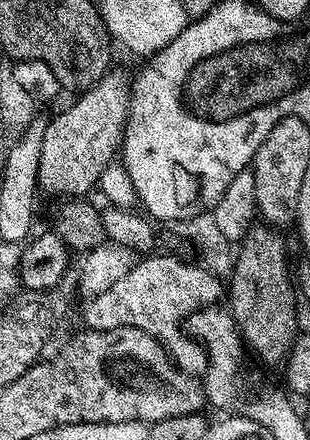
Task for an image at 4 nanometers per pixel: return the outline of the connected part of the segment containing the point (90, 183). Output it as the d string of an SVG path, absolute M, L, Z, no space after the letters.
M118 66L87 89L64 112L54 113L42 139L39 188L62 198L79 198L98 185L102 172L116 159L131 111L132 73Z

